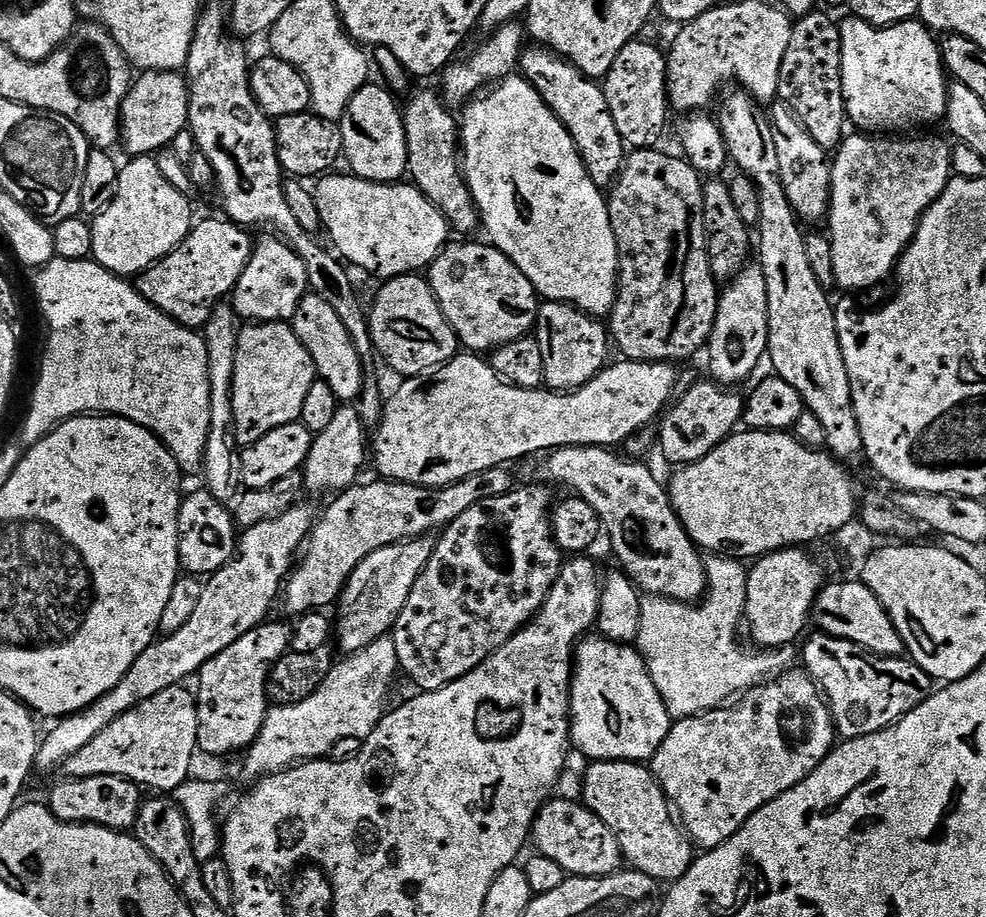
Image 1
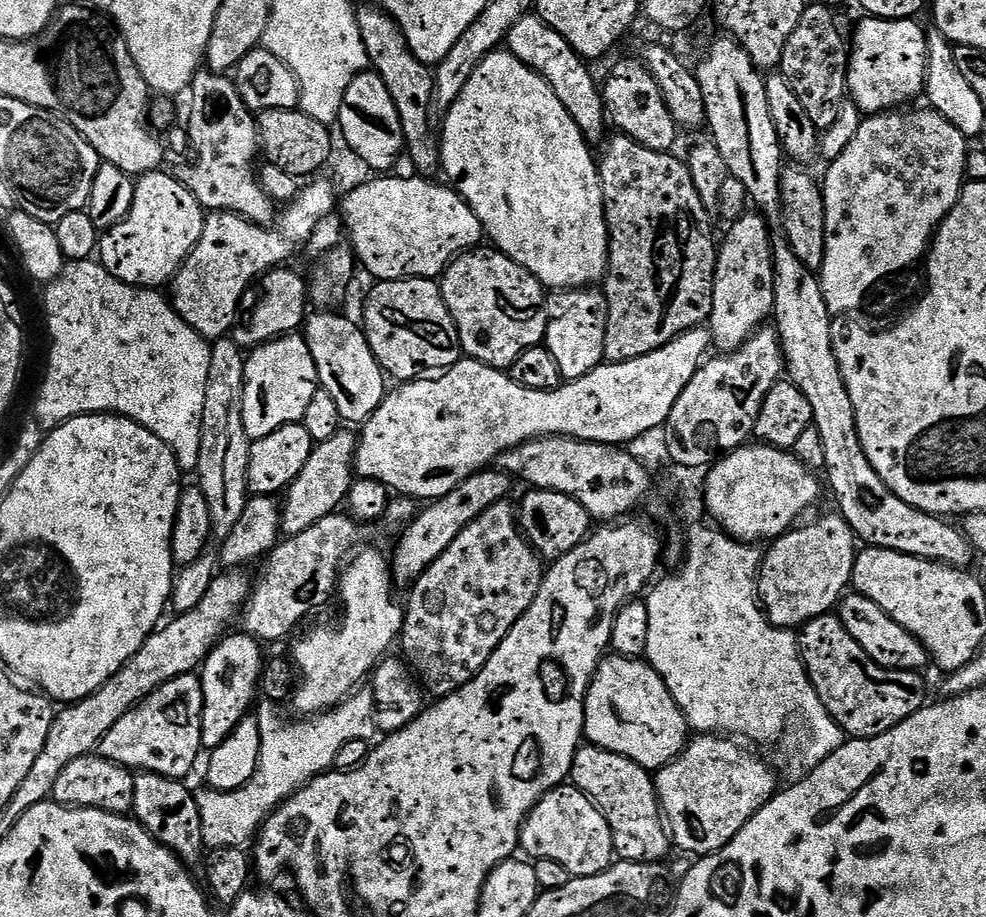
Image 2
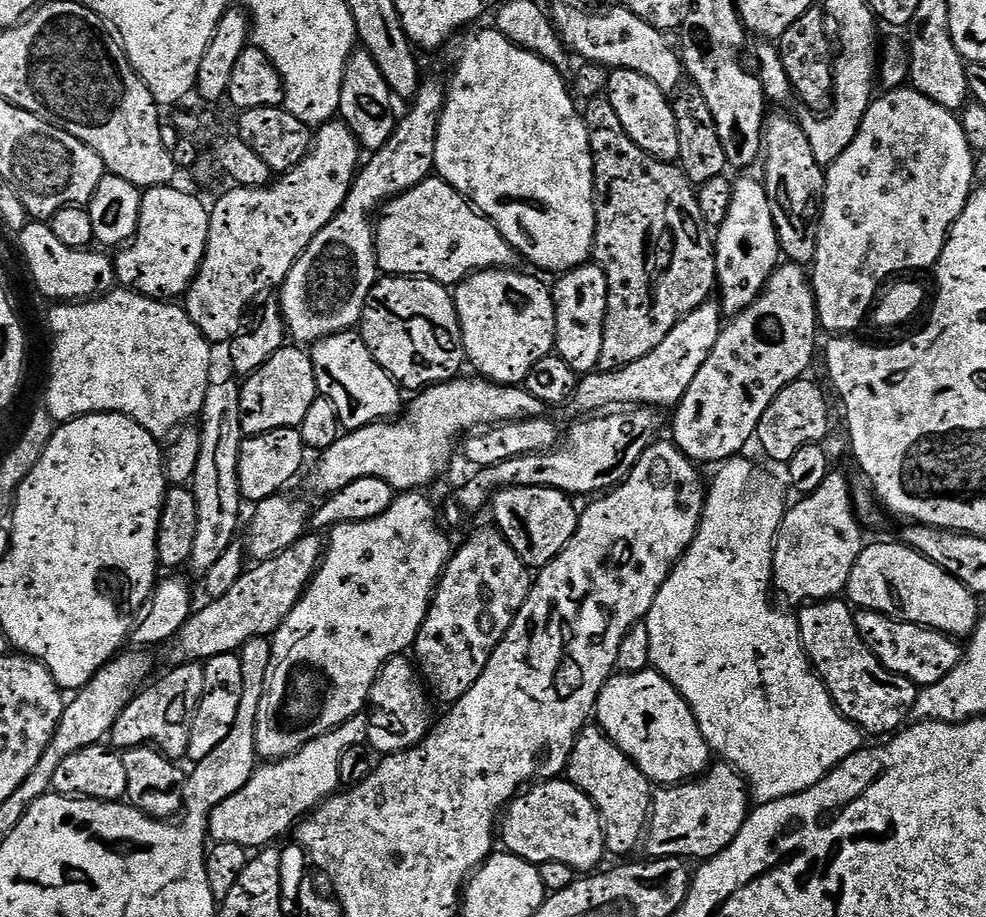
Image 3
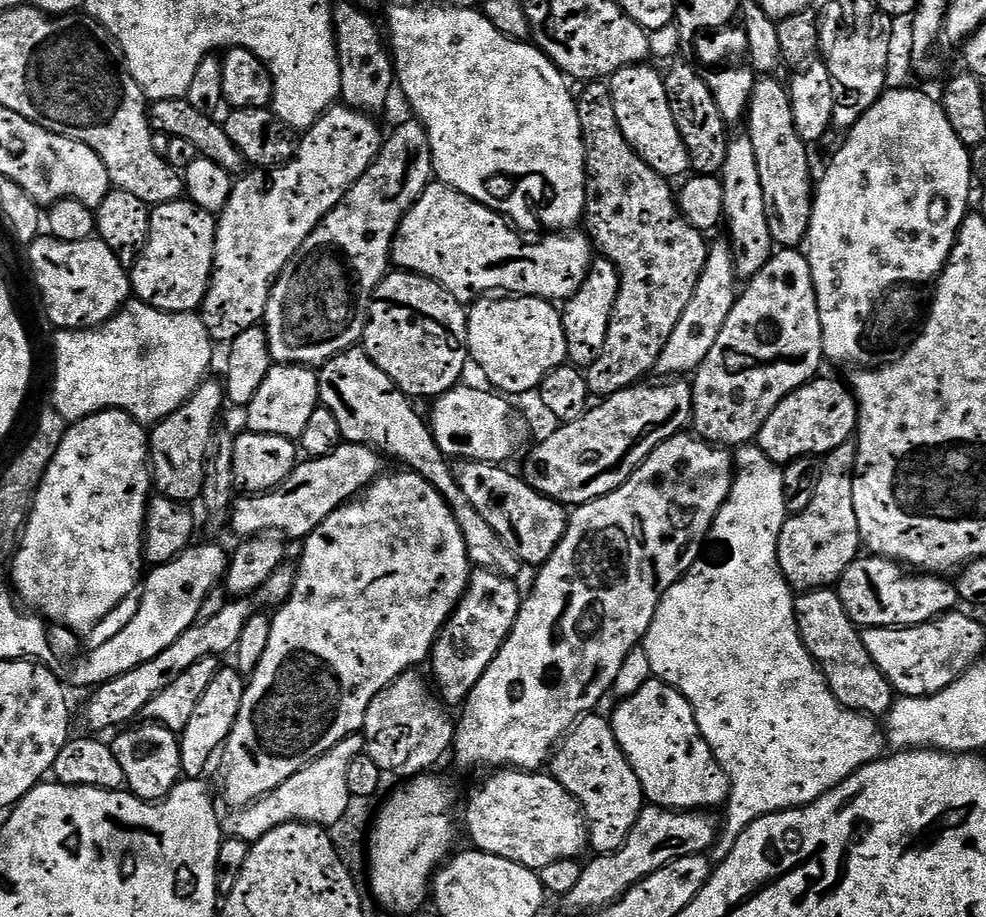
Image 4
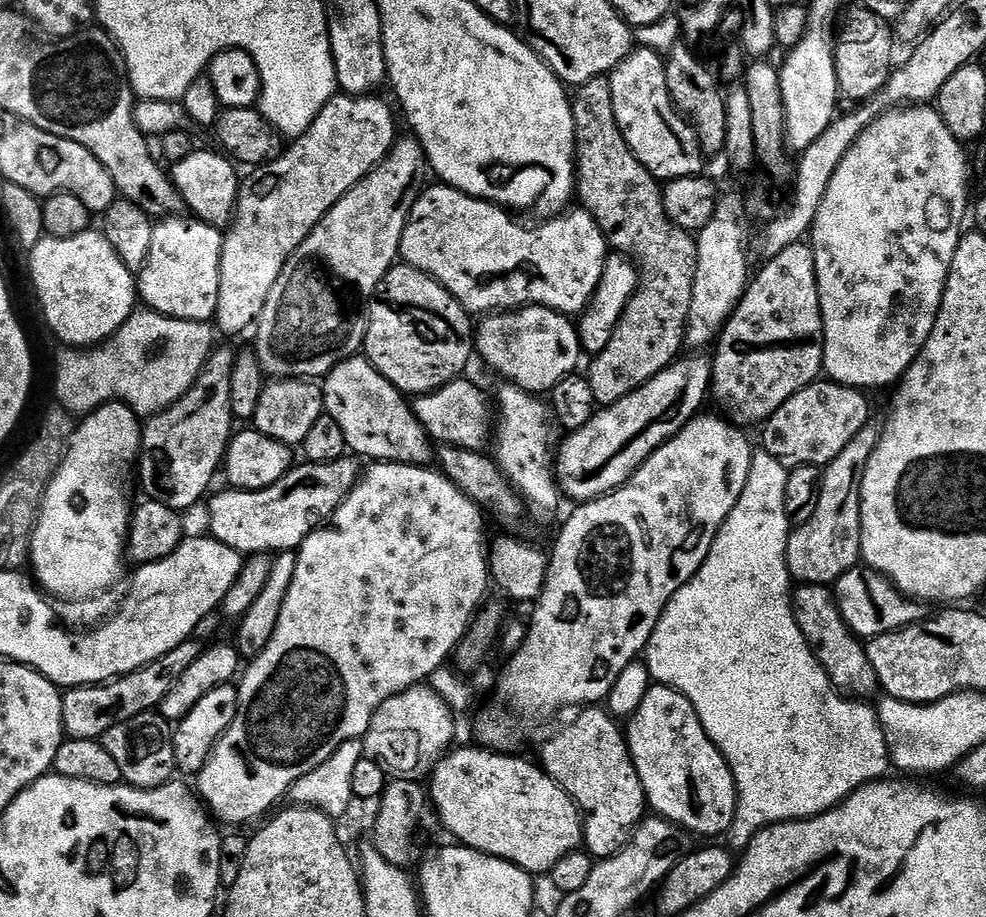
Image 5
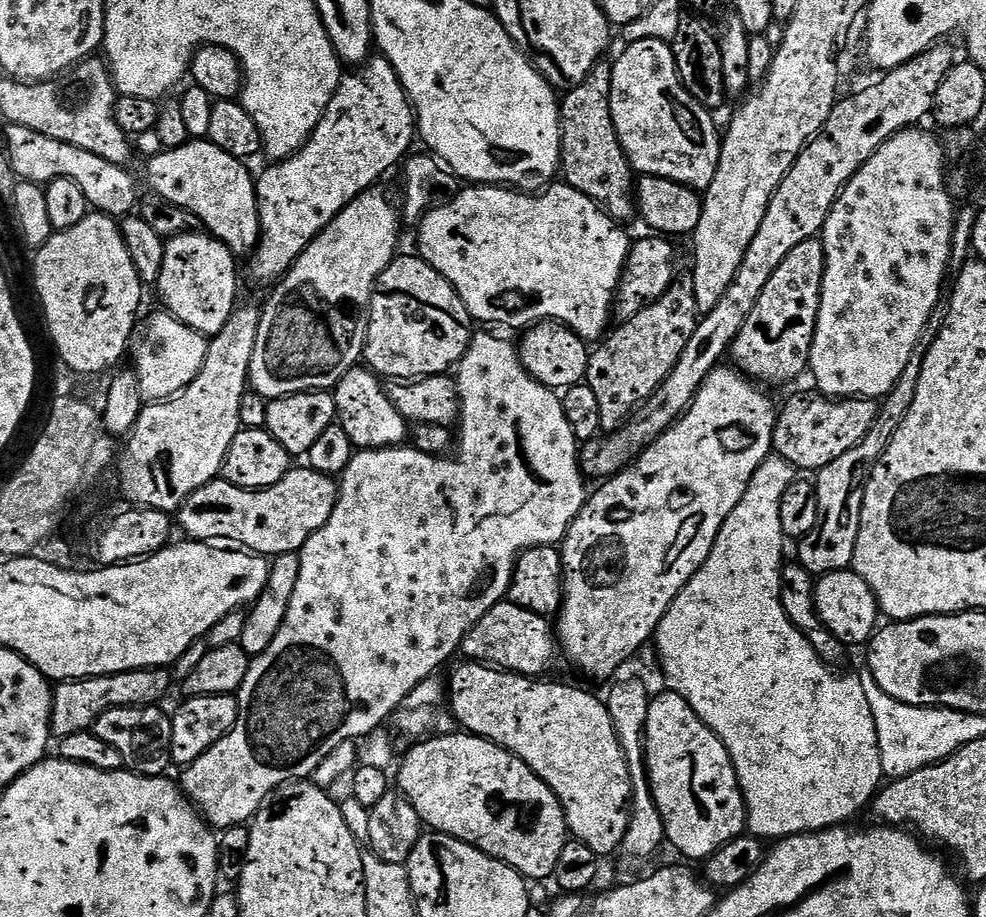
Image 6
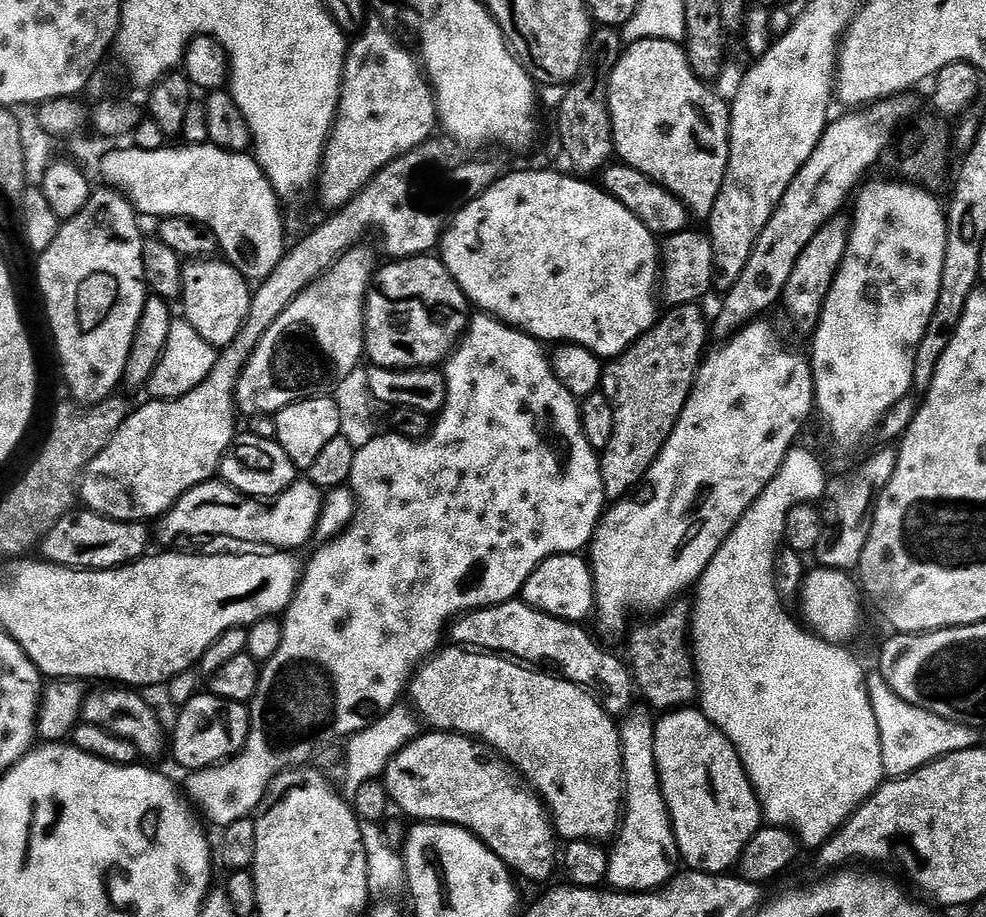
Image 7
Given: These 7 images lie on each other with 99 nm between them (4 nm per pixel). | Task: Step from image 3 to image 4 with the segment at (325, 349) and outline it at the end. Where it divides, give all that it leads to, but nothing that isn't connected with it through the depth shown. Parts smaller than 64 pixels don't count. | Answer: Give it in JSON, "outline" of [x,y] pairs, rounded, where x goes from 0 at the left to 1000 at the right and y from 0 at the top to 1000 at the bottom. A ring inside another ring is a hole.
{"outline":[[[368,382],[343,385],[327,398],[323,409],[325,441],[333,445],[339,456],[343,456],[343,469],[347,469],[349,480],[354,484],[370,484],[390,498],[399,497],[410,505],[407,507],[432,521],[432,526],[440,529],[458,554],[460,565],[471,583],[476,612],[487,622],[505,624],[516,630],[526,629],[525,626],[529,623],[527,611],[513,595],[513,591],[509,591],[509,587],[505,587],[505,582],[497,578],[493,565],[489,565],[489,561],[485,561],[485,556],[477,552],[473,539],[469,539],[465,530],[455,498],[442,485],[442,479],[438,475],[438,468],[431,455],[429,458],[418,446],[419,437],[407,427],[406,422]]]}

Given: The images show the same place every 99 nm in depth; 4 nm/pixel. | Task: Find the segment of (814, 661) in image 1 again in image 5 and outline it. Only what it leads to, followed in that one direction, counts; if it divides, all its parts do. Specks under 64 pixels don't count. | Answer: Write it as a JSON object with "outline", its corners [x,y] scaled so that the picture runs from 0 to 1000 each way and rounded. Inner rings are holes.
{"outline":[[[808,636],[802,647],[803,668],[809,678],[809,687],[813,687],[826,718],[830,718],[844,746],[853,756],[868,761],[880,761],[884,754],[889,754],[890,743],[880,716],[880,708],[873,695],[861,687],[859,678],[849,665],[845,642],[835,637]]]}

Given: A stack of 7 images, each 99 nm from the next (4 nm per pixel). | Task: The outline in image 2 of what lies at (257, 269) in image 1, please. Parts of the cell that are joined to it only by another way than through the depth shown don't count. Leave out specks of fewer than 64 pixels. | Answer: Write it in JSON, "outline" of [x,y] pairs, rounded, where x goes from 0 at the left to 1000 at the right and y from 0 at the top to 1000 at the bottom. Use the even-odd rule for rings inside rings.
{"outline":[[[296,290],[275,292],[259,312],[249,316],[243,330],[241,351],[235,354],[233,370],[243,379],[255,382],[284,366],[303,363],[313,336],[314,314],[309,302],[307,305]]]}

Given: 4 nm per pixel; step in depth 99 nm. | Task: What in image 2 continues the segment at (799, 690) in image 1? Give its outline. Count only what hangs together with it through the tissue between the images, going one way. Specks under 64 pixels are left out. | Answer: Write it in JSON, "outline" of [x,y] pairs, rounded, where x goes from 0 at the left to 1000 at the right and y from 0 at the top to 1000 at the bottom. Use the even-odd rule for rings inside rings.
{"outline":[[[710,800],[699,806],[694,819],[664,843],[665,868],[669,871],[669,884],[675,895],[680,916],[694,929],[703,929],[709,936],[735,925],[781,875],[789,863],[787,846],[775,833],[767,829],[755,829],[751,833],[742,821],[739,808],[722,800]]]}

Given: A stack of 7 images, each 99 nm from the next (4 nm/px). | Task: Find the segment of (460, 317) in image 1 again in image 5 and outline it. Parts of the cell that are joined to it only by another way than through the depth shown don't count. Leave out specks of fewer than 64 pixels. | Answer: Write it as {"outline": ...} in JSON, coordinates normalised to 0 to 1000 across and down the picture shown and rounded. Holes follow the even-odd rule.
{"outline":[[[537,334],[525,336],[518,340],[504,340],[495,342],[486,350],[481,362],[481,379],[493,396],[497,397],[514,418],[522,419],[531,427],[541,430],[556,430],[566,417],[570,417],[575,410],[581,409],[588,397],[590,381],[588,377],[588,364],[583,352],[580,353],[571,340],[564,340],[561,336],[546,336]]]}

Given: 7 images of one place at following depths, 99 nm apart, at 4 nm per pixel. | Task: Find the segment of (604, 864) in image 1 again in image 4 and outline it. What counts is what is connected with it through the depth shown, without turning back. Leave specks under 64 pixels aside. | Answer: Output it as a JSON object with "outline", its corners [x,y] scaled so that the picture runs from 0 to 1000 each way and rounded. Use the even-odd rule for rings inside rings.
{"outline":[[[503,840],[496,846],[499,847],[497,847],[496,851],[489,852],[488,855],[480,862],[479,869],[476,870],[475,878],[471,881],[471,899],[475,902],[475,912],[483,919],[480,921],[482,921],[486,928],[496,929],[505,936],[513,936],[517,940],[528,942],[541,949],[547,949],[554,944],[558,944],[558,940],[566,940],[570,936],[582,938],[591,935],[592,925],[594,929],[594,926],[597,924],[596,901],[592,893],[592,882],[588,880],[588,876],[586,876],[559,844],[553,844],[548,840]]]}

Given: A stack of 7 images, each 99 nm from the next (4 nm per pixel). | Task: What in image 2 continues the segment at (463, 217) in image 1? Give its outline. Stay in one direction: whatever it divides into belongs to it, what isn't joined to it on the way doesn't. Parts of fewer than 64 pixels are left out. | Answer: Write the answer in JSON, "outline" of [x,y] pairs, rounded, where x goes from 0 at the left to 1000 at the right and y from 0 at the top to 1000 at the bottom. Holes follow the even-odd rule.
{"outline":[[[364,5],[361,9],[361,23],[367,37],[367,46],[371,50],[373,69],[385,80],[387,89],[391,89],[391,98],[396,98],[396,107],[400,107],[400,116],[408,133],[412,170],[418,173],[419,181],[423,183],[419,184],[423,189],[438,190],[438,186],[446,183],[446,158],[443,149],[438,149],[438,135],[434,132],[440,126],[438,106],[442,103],[442,88],[439,75],[429,70],[416,55],[406,26],[388,9]]]}

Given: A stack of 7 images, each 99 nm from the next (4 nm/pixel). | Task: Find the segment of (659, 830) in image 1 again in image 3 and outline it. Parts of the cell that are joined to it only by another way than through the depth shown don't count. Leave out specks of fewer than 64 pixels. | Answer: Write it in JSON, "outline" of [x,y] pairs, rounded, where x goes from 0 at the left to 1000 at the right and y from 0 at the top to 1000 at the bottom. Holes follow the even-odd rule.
{"outline":[[[594,792],[584,807],[576,828],[575,850],[602,875],[613,899],[613,923],[618,930],[633,933],[650,919],[659,893],[662,856],[647,840],[645,832],[606,792]]]}

